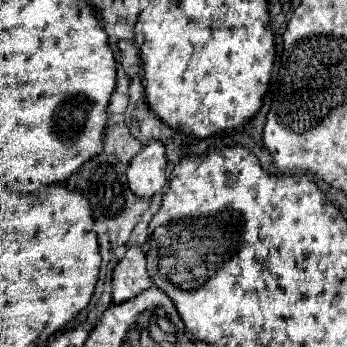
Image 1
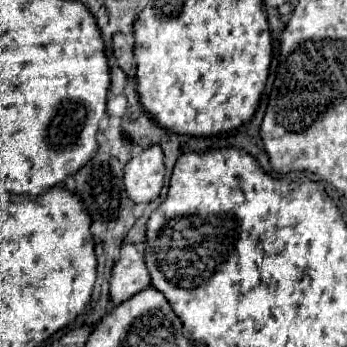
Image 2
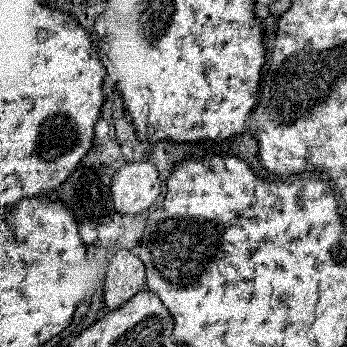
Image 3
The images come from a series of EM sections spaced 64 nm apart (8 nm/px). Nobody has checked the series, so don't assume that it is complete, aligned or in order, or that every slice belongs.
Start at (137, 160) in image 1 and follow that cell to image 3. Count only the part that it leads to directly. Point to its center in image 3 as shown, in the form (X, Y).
(136, 186)

